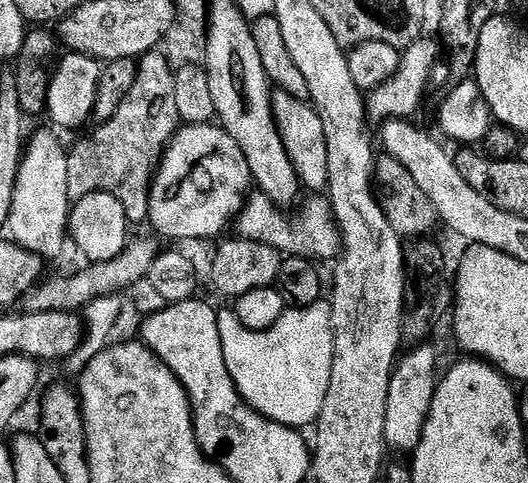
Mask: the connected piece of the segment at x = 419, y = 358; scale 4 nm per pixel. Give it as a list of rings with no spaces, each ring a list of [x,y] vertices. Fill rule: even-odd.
[[[424,343],[410,350],[411,354],[404,356],[395,366],[389,383],[389,399],[385,411],[386,444],[393,450],[408,449],[414,451],[423,438],[427,417],[430,415],[433,395],[437,384],[435,368],[439,365],[439,357],[430,349],[430,344]]]

